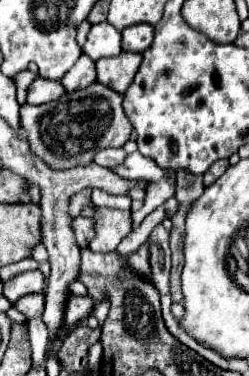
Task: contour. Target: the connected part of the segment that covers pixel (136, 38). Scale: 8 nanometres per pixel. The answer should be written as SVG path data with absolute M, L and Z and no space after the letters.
M131 25L121 31L123 51L143 53L153 43L153 27L151 25Z

